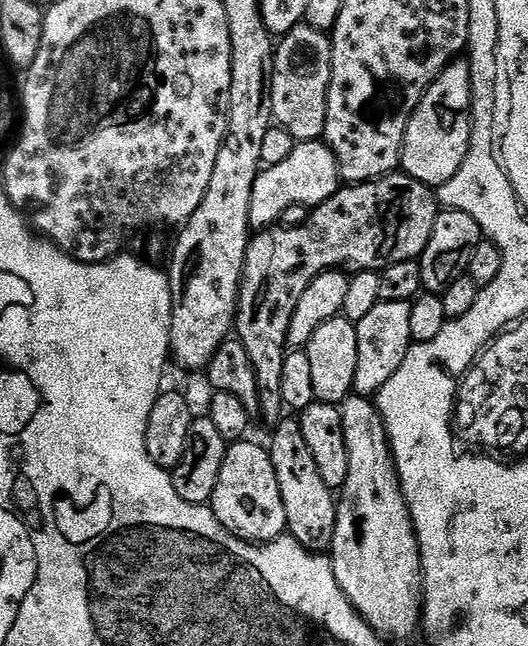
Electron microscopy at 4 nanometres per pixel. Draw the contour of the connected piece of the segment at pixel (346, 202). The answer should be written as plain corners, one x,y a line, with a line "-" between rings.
393,174
390,176
380,176
376,180
367,180
364,184
342,186
333,196
326,198
326,202
322,202
316,208
311,209
308,213
308,221
304,224
300,224
296,228
273,226
257,231
255,235
249,239
246,258
244,259
244,273
240,275
240,297
236,303
234,332
242,342
242,346
246,346
246,354
250,354
250,362
254,366
254,378
258,378
259,419
261,421
265,420
269,426
275,426
280,423
282,417
285,415
286,409
284,399
282,398
282,366
284,365
284,357
286,355
286,349
288,348
288,327
294,318
294,310
298,306
298,298
302,298
302,294
310,286
310,282
314,282
314,278
318,274
329,270
343,270
348,274
355,274
357,272
379,272
381,268
384,268
388,264
393,264
394,262
419,260
430,242
430,234
434,234
434,222
436,221
437,211
438,201
433,189
422,182
412,179
412,177
407,174

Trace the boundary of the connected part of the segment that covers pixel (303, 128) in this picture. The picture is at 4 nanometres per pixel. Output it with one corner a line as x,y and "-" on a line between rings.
306,23
294,26
294,30
290,30
286,35
279,37
278,43
275,45
272,53
272,78
268,86
268,97
270,98
270,106
272,107
272,119
275,127
286,130
292,135
293,141
301,140
318,140
323,137
326,130
326,106
328,105
328,91
330,90
330,74
332,73
332,42
329,33
319,32
316,28
312,28

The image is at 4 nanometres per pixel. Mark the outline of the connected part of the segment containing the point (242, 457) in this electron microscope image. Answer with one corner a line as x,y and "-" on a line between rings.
252,438
229,443
210,507
218,522
222,522
222,526
239,540
268,544
285,535
288,527
286,506
282,506
282,490
278,490
278,474
274,474
272,453
265,445
263,448
255,444

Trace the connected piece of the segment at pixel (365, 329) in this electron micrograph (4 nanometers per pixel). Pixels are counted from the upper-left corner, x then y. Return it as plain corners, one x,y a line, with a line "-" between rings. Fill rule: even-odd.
381,300
366,314
366,318
355,321
358,334
358,367
354,369
353,393
358,396
375,398
379,396
382,386
394,378
398,366
406,358
406,354
414,343
410,334
410,310
409,302
386,302

